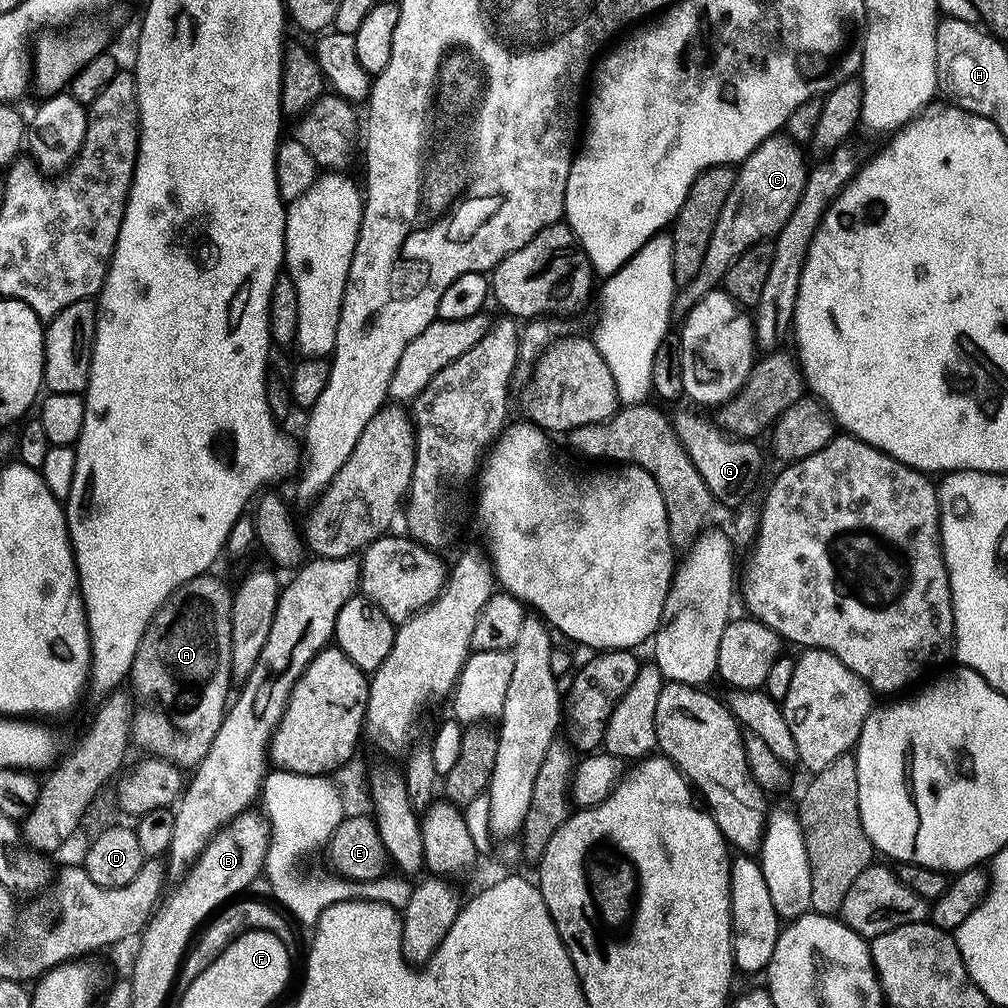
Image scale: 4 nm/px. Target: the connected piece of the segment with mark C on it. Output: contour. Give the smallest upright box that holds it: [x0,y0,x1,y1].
[672,134,809,318]

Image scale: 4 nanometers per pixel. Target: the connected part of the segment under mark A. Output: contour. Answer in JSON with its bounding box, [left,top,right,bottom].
[130,575,234,770]

